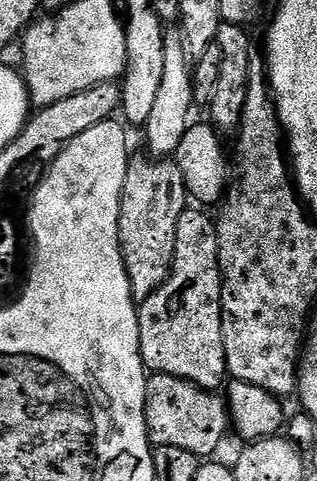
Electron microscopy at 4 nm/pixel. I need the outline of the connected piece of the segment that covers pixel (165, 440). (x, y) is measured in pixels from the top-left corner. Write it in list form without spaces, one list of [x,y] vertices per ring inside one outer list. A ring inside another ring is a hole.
[[[161,381],[165,383],[150,382],[147,387],[147,394],[145,397],[145,421],[149,424],[149,434],[152,442],[157,447],[182,447],[191,453],[195,453],[198,457],[204,456],[205,442],[210,439],[211,442],[217,443],[221,439],[221,435],[217,430],[230,430],[231,422],[230,416],[220,411],[223,411],[223,403],[217,399],[213,399],[209,403],[209,427],[213,432],[208,435],[205,432],[205,423],[201,420],[201,398],[203,392],[200,387],[193,383],[186,383],[184,381],[176,384],[177,391],[181,395],[185,395],[185,415],[181,412],[181,403],[175,396],[169,395],[173,391],[174,384],[169,381]],[[165,395],[165,396],[164,396]],[[185,419],[185,423],[184,423]]]

